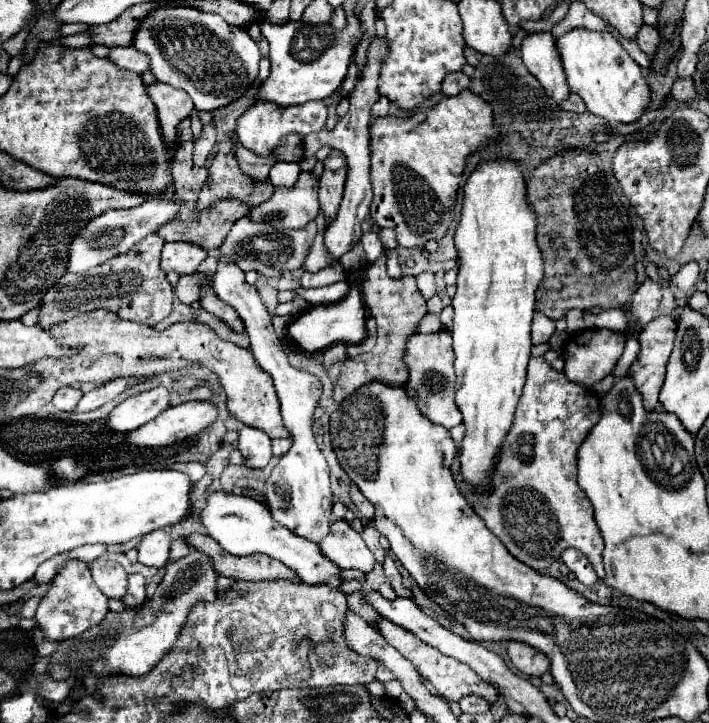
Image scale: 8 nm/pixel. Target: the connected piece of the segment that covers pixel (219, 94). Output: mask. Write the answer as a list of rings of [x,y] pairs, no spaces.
[[[160,2],[140,20],[132,44],[150,58],[150,72],[158,82],[188,92],[194,106],[206,112],[240,98],[254,84],[262,56],[244,28],[228,24],[220,14],[172,2]]]

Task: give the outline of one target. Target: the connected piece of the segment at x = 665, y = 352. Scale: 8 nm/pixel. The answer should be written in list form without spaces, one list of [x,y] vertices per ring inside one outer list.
[[[658,316],[640,330],[640,354],[630,374],[642,394],[644,408],[654,410],[666,374],[666,362],[674,344],[676,322],[672,316]]]

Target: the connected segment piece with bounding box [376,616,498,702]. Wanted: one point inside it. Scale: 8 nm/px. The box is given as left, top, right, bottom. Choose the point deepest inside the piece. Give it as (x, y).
(453, 680)

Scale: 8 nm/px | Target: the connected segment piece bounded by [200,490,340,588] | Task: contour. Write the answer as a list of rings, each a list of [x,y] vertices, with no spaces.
[[[222,490],[210,492],[206,498],[206,508],[200,512],[200,522],[206,528],[206,534],[210,538],[214,538],[230,554],[250,556],[250,554],[260,552],[260,554],[266,554],[274,560],[280,560],[282,564],[292,568],[308,584],[322,582],[332,588],[340,586],[338,566],[332,566],[332,562],[320,554],[318,544],[304,540],[298,534],[292,534],[292,530],[288,530],[286,526],[276,524],[270,510],[266,508],[266,504],[258,502],[256,498],[240,496],[240,494],[232,494],[232,492],[222,492]]]

